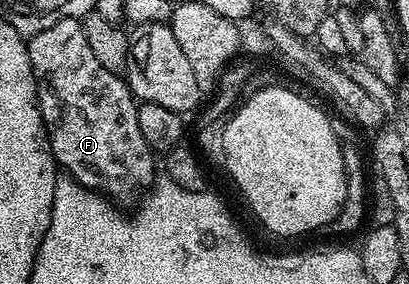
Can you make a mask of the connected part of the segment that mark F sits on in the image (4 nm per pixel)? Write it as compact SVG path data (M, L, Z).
M78 17L59 18L52 26L47 26L44 30L37 31L32 38L28 37L26 44L29 52L29 64L33 68L33 76L35 77L35 91L39 97L39 111L43 117L43 127L47 129L47 141L51 144L51 155L55 158L56 163L62 169L64 166L67 169L64 171L74 178L76 182L81 183L89 190L102 192L112 199L127 198L130 194L135 193L138 195L148 185L146 182L155 174L155 158L151 155L154 154L153 147L145 140L145 136L141 136L141 124L137 124L137 99L131 93L130 86L116 71L105 68L105 64L101 64L101 60L97 60L97 56L93 56L93 48L89 48L89 40L85 40L82 21Z

